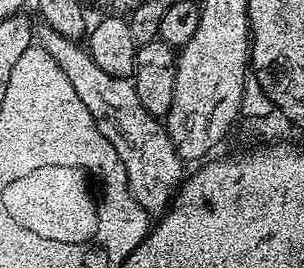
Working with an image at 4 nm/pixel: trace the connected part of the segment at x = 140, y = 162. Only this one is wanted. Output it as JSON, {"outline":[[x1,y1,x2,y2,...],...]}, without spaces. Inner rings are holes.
{"outline":[[39,28,36,41,48,55,52,55,52,59,56,59,56,63,60,63,60,71,64,71,64,75,68,75,68,83,76,87,76,95,80,95,84,107,88,107,96,127,102,132,104,139,112,143,118,162,126,172,126,185,136,203,140,203,145,213,165,213,184,180,184,162,176,151,165,124,144,111,144,103,140,103,140,95,136,95,133,80,100,71,89,52,77,40,65,38,52,29]]}

